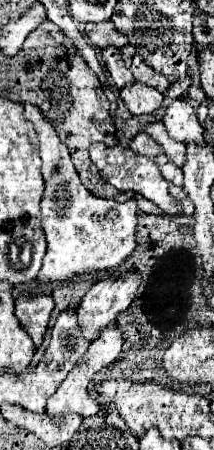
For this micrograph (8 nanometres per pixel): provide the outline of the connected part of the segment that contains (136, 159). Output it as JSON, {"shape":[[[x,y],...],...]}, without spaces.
{"shape":[[[92,143],[88,151],[90,151],[90,159],[92,159],[94,167],[98,169],[100,177],[106,179],[110,185],[114,185],[116,189],[130,189],[130,191],[146,197],[156,207],[160,207],[162,209],[162,215],[168,217],[168,219],[174,219],[174,217],[180,217],[182,215],[182,211],[184,211],[182,205],[168,193],[170,183],[162,177],[160,169],[156,169],[156,165],[152,163],[152,159],[146,159],[144,155],[134,153],[132,149],[122,147],[122,145],[108,147],[104,143]]]}

